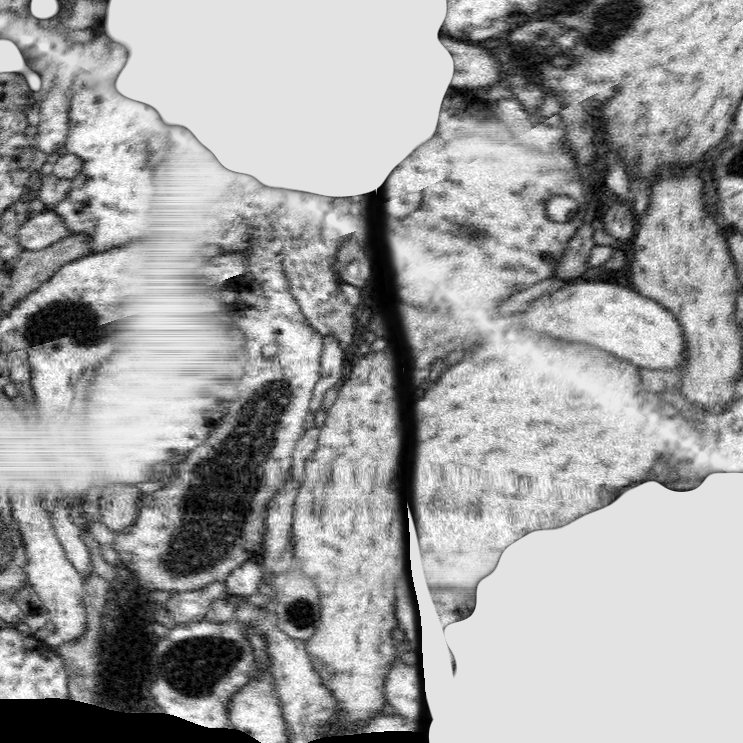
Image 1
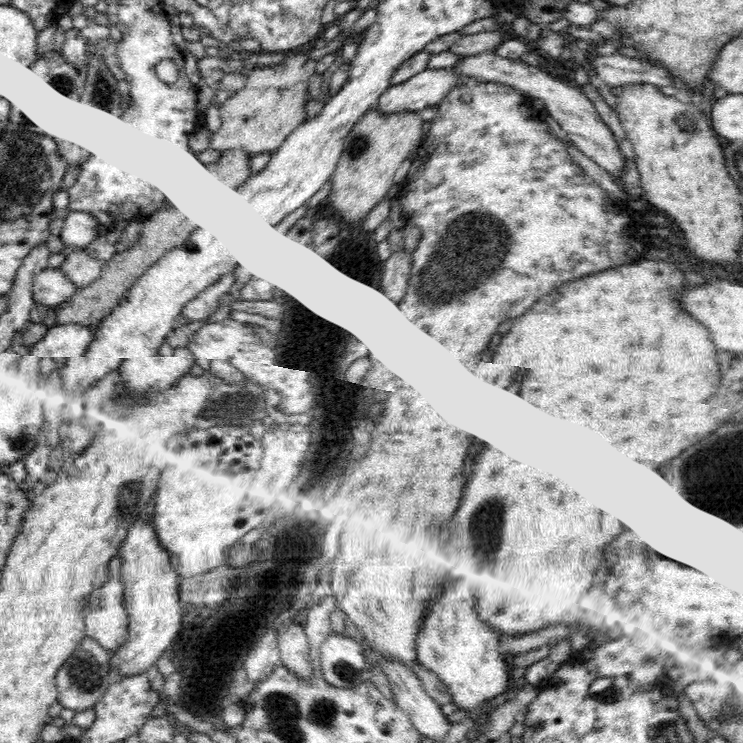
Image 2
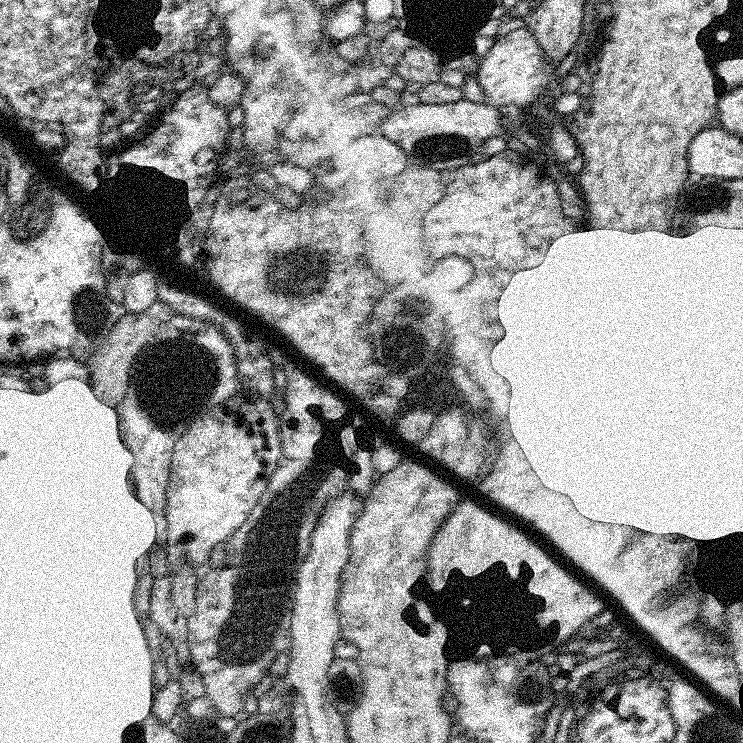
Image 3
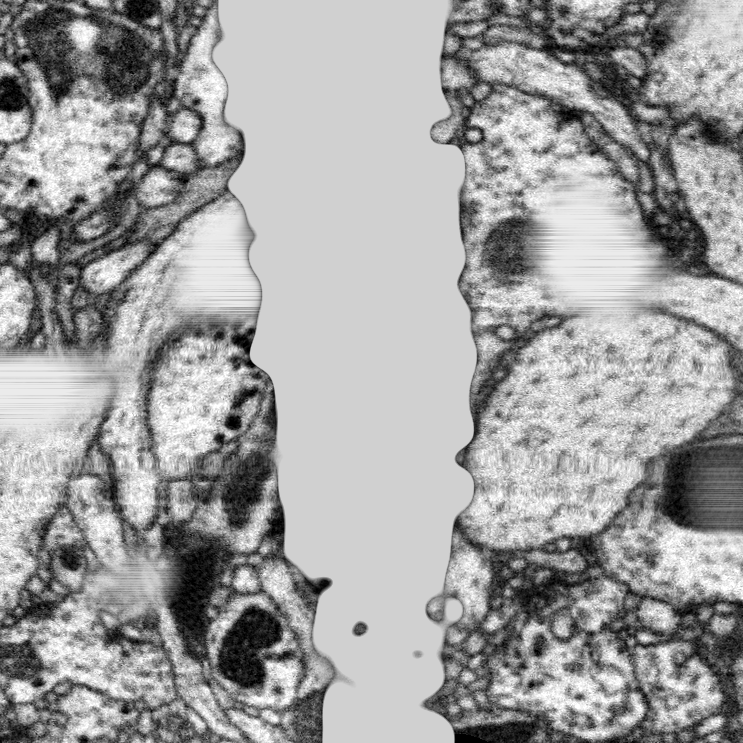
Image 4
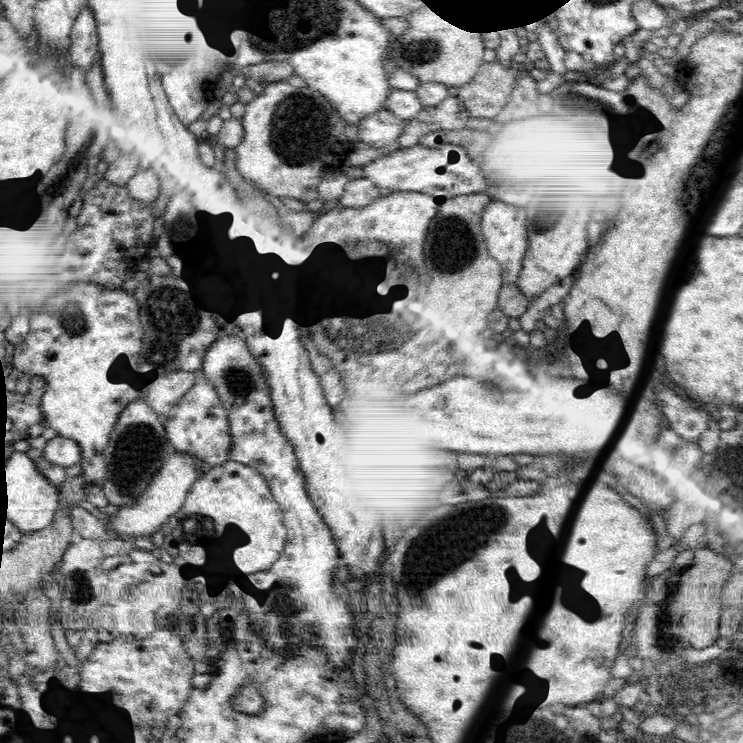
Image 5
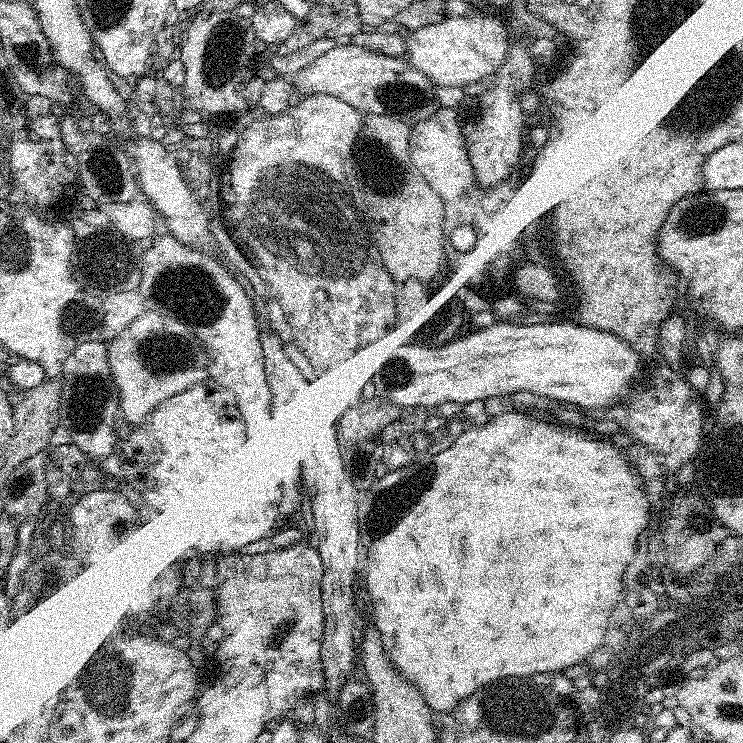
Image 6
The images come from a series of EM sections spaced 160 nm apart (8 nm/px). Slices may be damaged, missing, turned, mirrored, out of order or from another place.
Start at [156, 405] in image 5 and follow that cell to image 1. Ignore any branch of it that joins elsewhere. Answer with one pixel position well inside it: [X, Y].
[41, 232]

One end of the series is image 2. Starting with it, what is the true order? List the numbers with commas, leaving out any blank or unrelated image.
2, 4, 1, 3, 6, 5

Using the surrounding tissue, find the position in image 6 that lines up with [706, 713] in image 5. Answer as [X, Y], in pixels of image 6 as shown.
[688, 664]

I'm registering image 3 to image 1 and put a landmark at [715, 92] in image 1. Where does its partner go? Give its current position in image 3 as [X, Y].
[673, 141]

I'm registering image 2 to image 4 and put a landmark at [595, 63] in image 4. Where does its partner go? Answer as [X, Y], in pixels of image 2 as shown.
[545, 53]

